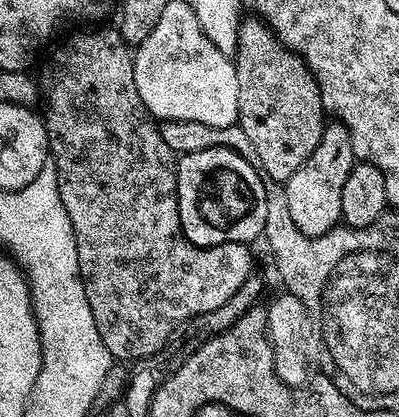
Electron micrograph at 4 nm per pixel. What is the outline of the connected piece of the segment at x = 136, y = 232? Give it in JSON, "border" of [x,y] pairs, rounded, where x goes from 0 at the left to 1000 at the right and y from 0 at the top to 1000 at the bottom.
{"border":[[[246,62],[233,72],[206,72],[198,86],[178,91],[168,106],[155,106],[135,125],[135,137],[115,153],[115,165],[105,173],[105,192],[100,182],[100,221],[110,233],[110,249],[115,240],[118,269],[110,269],[110,295],[115,300],[115,341],[120,348],[123,381],[140,398],[140,417],[145,420],[145,444],[150,446],[150,484],[160,484],[160,504],[170,504],[170,523],[180,532],[180,552],[190,571],[190,609],[195,612],[195,645],[206,659],[211,676],[211,705],[221,715],[221,734],[231,734],[231,763],[241,763],[241,791],[251,791],[251,811],[261,811],[261,830],[271,830],[278,856],[296,868],[343,868],[366,861],[368,854],[386,854],[391,847],[406,842],[414,825],[429,823],[431,808],[426,803],[444,799],[466,775],[481,763],[491,763],[501,753],[521,753],[531,743],[541,743],[551,734],[561,734],[561,724],[571,724],[571,715],[581,715],[581,705],[591,705],[591,695],[602,695],[602,686],[612,686],[612,676],[624,667],[627,655],[639,650],[642,633],[637,633],[637,614],[624,602],[629,600],[614,585],[554,585],[551,590],[531,590],[529,595],[496,595],[481,580],[471,580],[471,571],[456,559],[451,542],[451,504],[446,501],[446,388],[441,369],[421,350],[421,341],[411,341],[411,331],[396,319],[396,305],[388,290],[378,285],[366,266],[366,257],[356,252],[356,240],[346,230],[341,216],[341,187],[336,185],[336,139],[331,132],[328,108],[318,106],[316,96],[293,65],[256,67],[266,62]]]}

